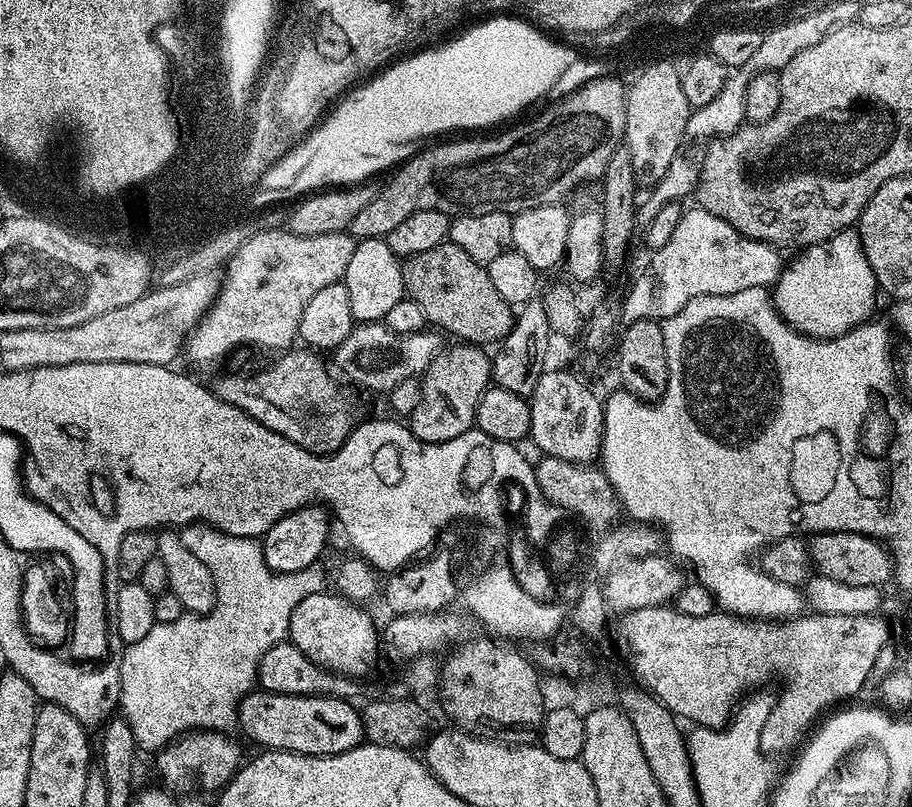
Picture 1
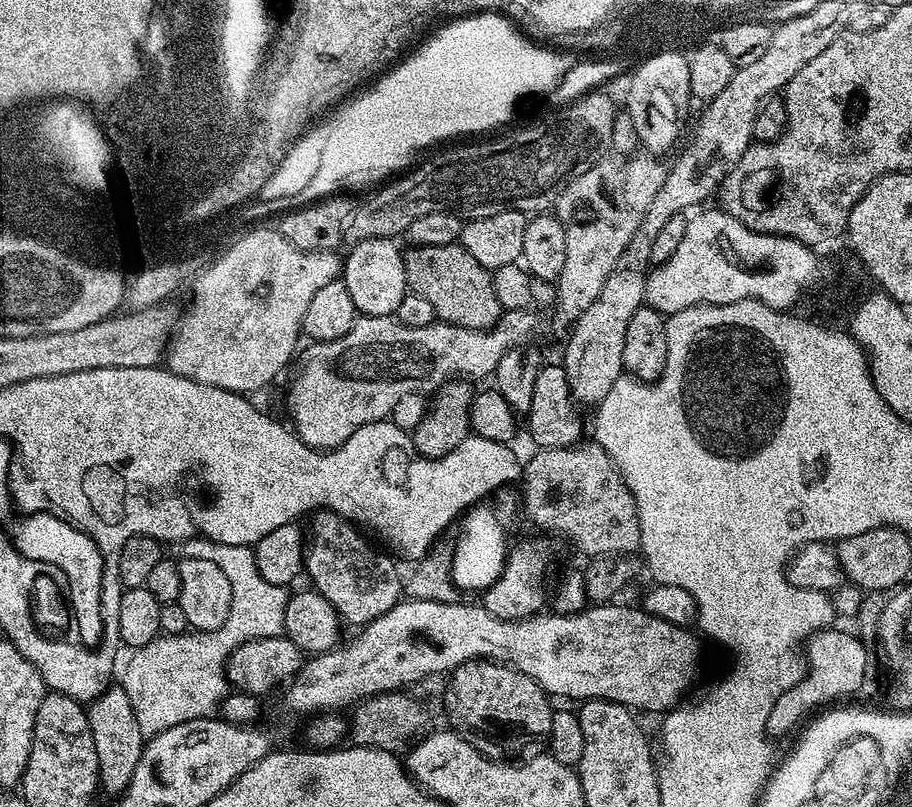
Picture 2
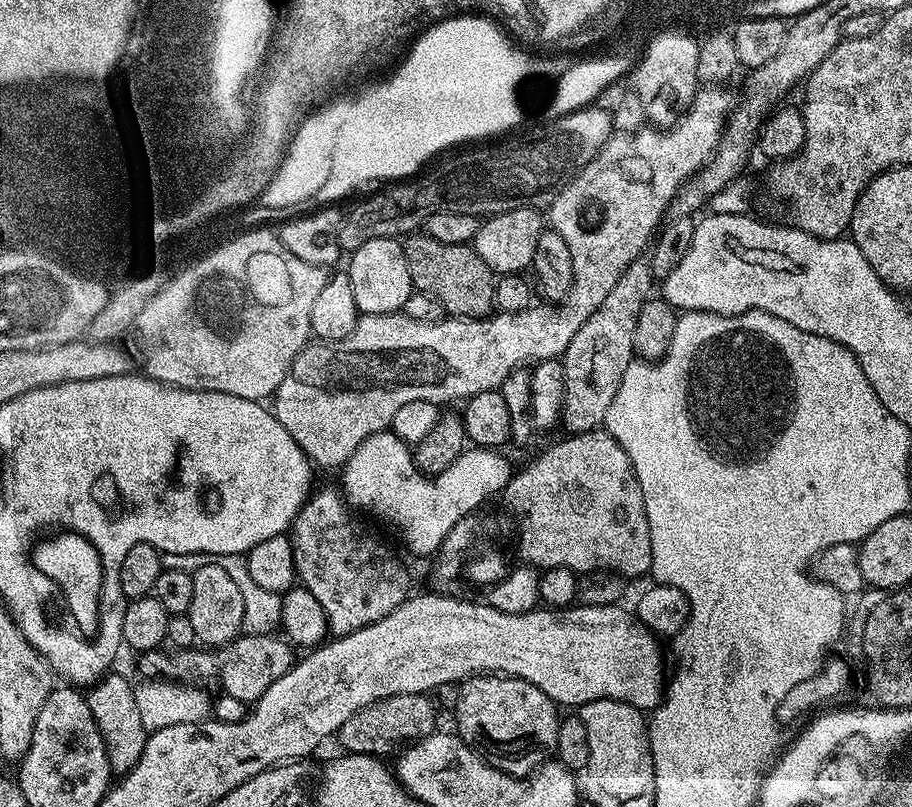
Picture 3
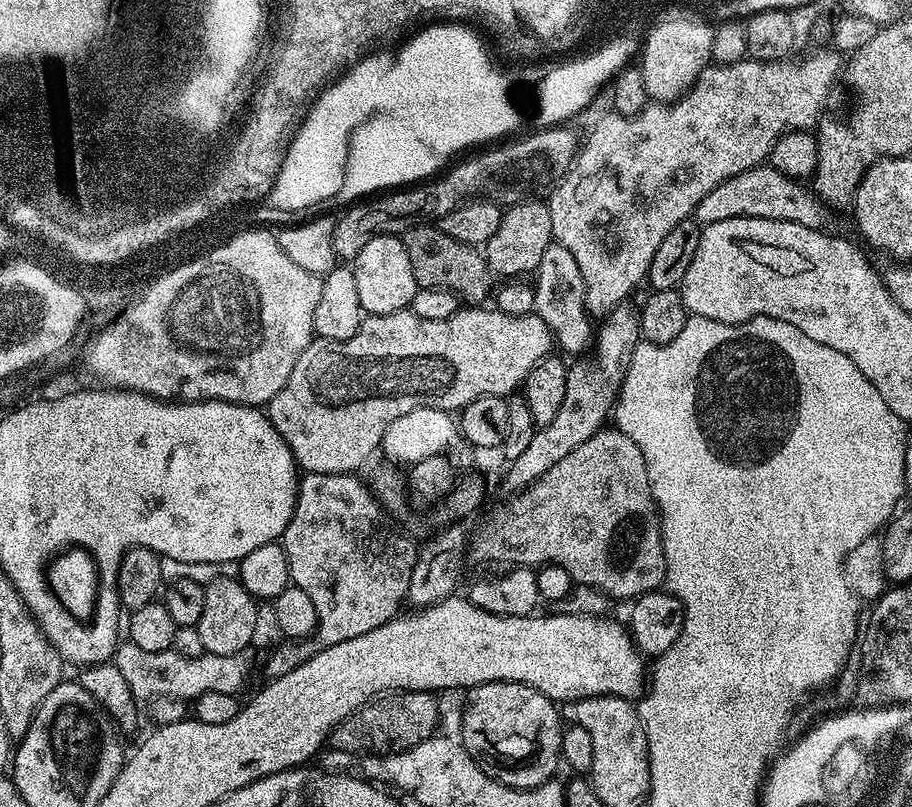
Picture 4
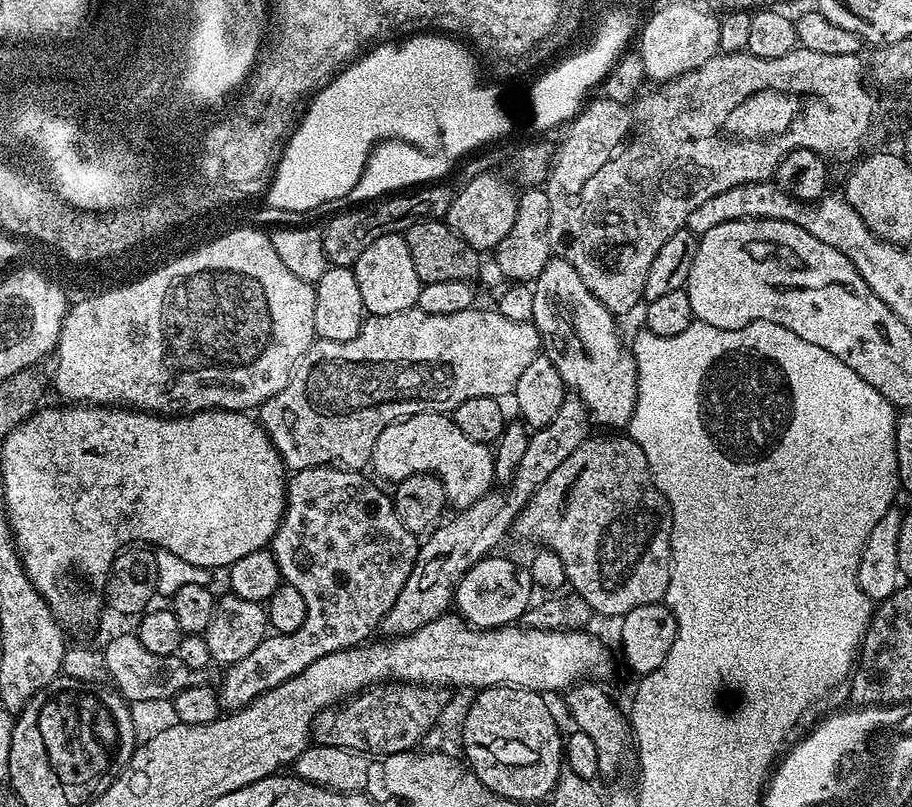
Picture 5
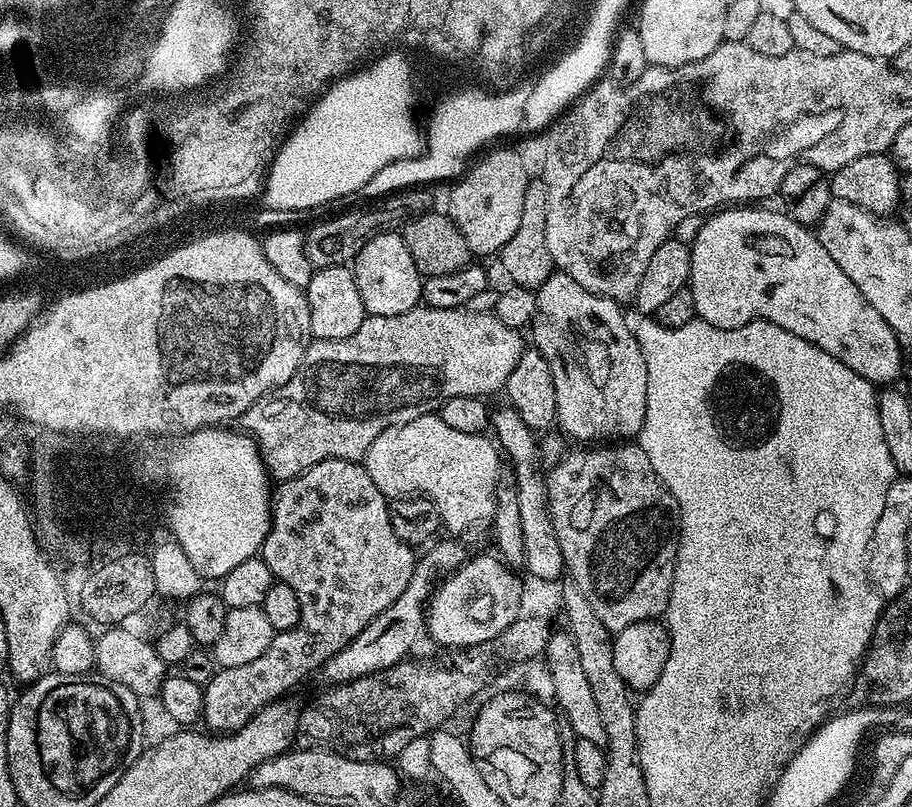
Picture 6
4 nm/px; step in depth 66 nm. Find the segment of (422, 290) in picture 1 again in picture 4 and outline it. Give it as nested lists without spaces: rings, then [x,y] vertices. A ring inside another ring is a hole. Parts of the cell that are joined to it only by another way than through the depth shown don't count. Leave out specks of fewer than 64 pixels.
[[[427,223],[417,224],[403,233],[402,239],[406,246],[406,254],[410,254],[410,270],[414,270],[417,288],[441,288],[453,292],[461,301],[472,306],[480,306],[493,291],[493,273],[488,267],[484,253],[479,247],[463,244],[450,238],[438,226]]]

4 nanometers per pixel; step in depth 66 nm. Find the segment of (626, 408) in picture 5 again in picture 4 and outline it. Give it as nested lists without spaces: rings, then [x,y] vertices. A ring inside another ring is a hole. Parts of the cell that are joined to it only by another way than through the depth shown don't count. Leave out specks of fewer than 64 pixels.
[[[548,244],[542,253],[542,262],[538,262],[536,267],[534,279],[534,312],[552,332],[555,347],[561,348],[561,353],[584,352],[587,348],[589,351],[594,340],[594,324],[584,306],[584,283],[578,270],[578,262],[574,262],[574,254],[570,254],[570,250],[566,250],[566,246],[561,244]]]

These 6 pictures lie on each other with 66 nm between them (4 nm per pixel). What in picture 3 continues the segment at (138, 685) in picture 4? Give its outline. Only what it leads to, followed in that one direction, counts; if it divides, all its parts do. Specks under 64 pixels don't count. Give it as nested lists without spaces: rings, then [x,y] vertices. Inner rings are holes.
[[[243,633],[231,641],[231,643],[223,645],[218,649],[203,650],[200,648],[191,649],[152,649],[139,655],[138,668],[150,680],[169,680],[183,684],[206,684],[208,680],[218,678],[220,680],[220,690],[227,696],[237,698],[245,705],[251,705],[256,702],[277,681],[283,674],[289,672],[292,665],[296,661],[296,654],[293,654],[293,647],[281,637],[269,633]]]

